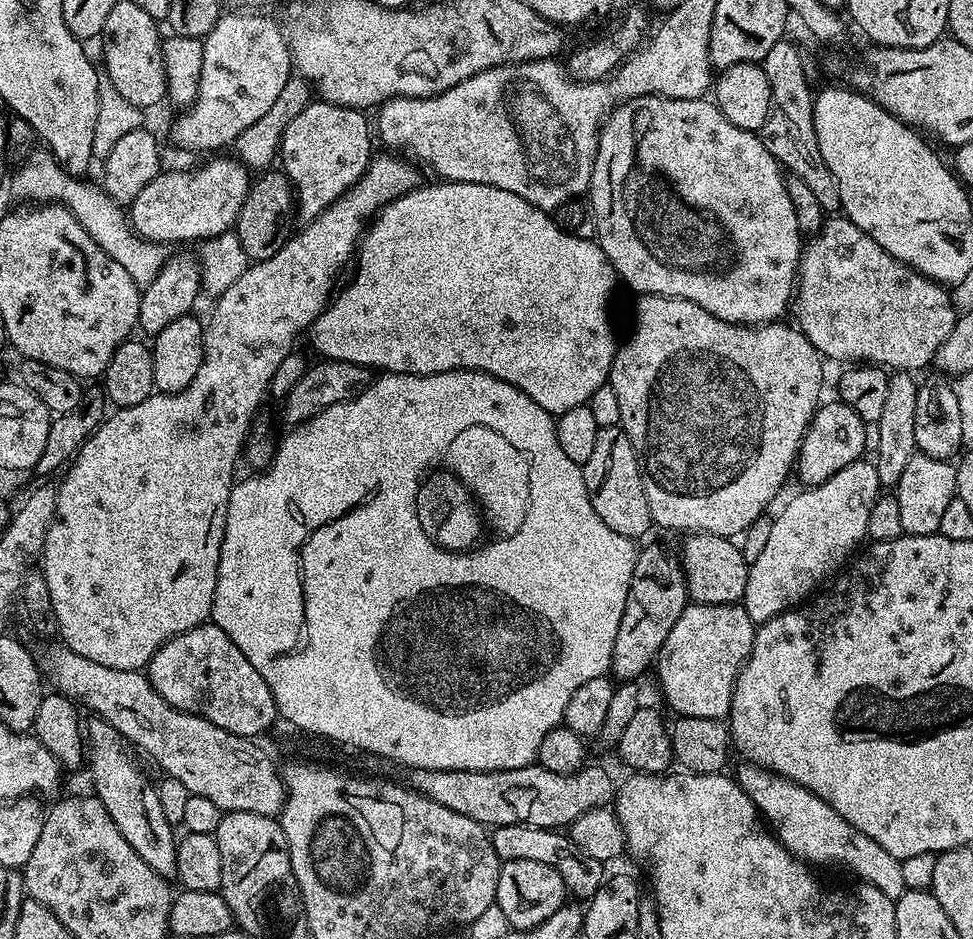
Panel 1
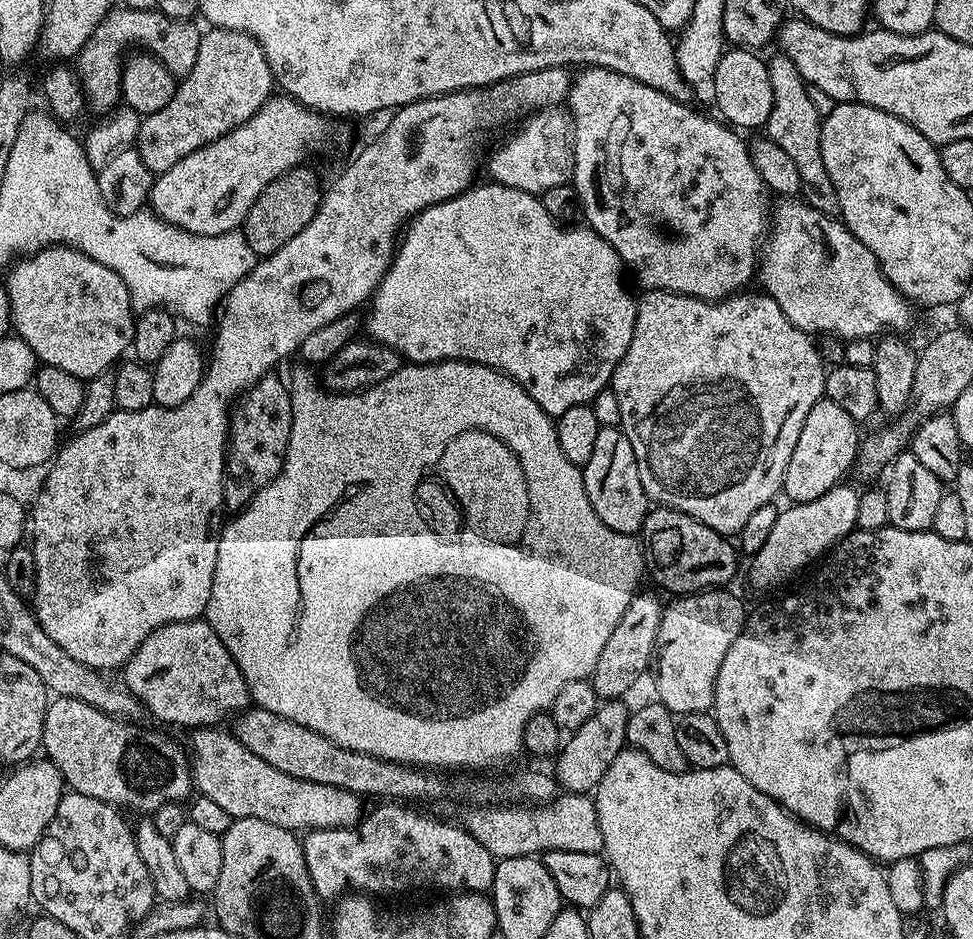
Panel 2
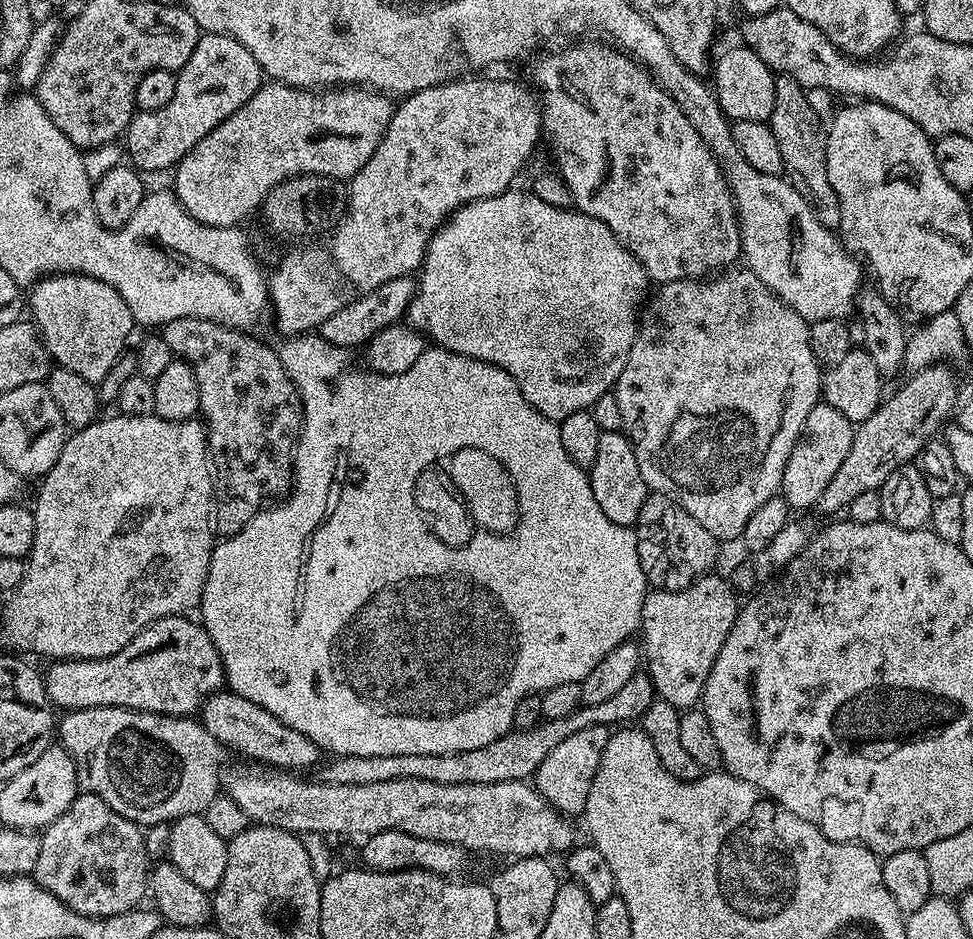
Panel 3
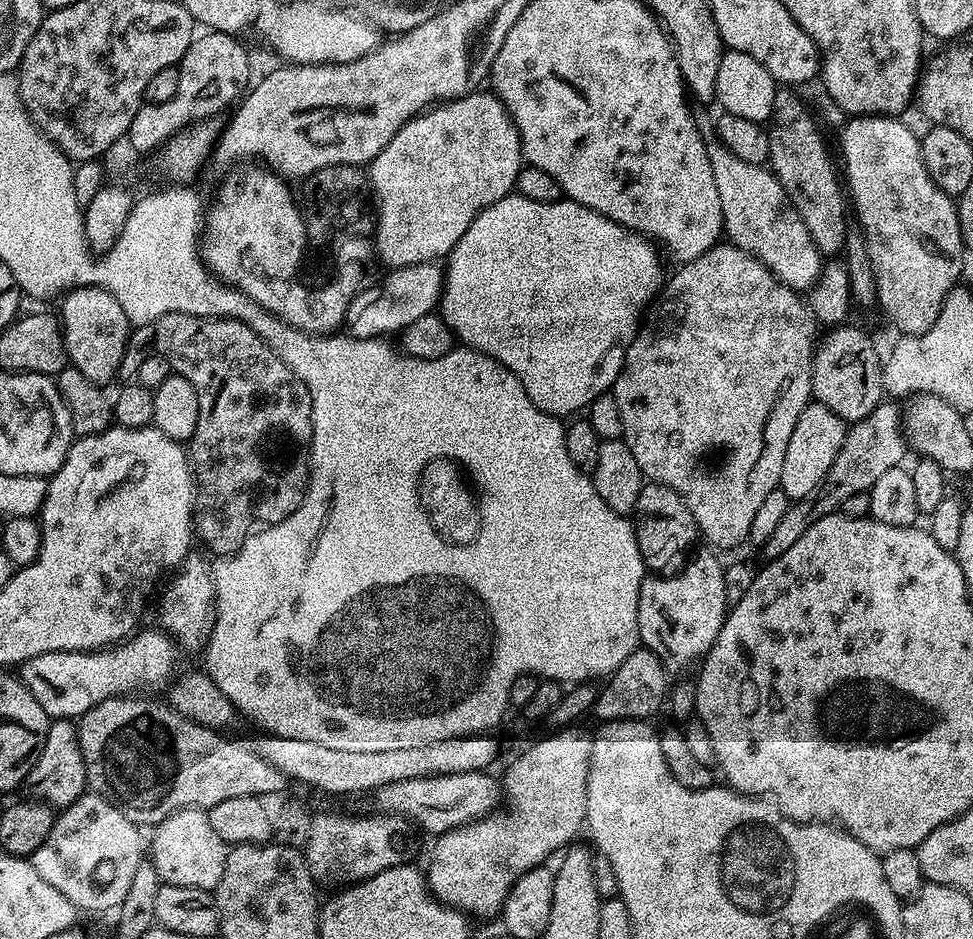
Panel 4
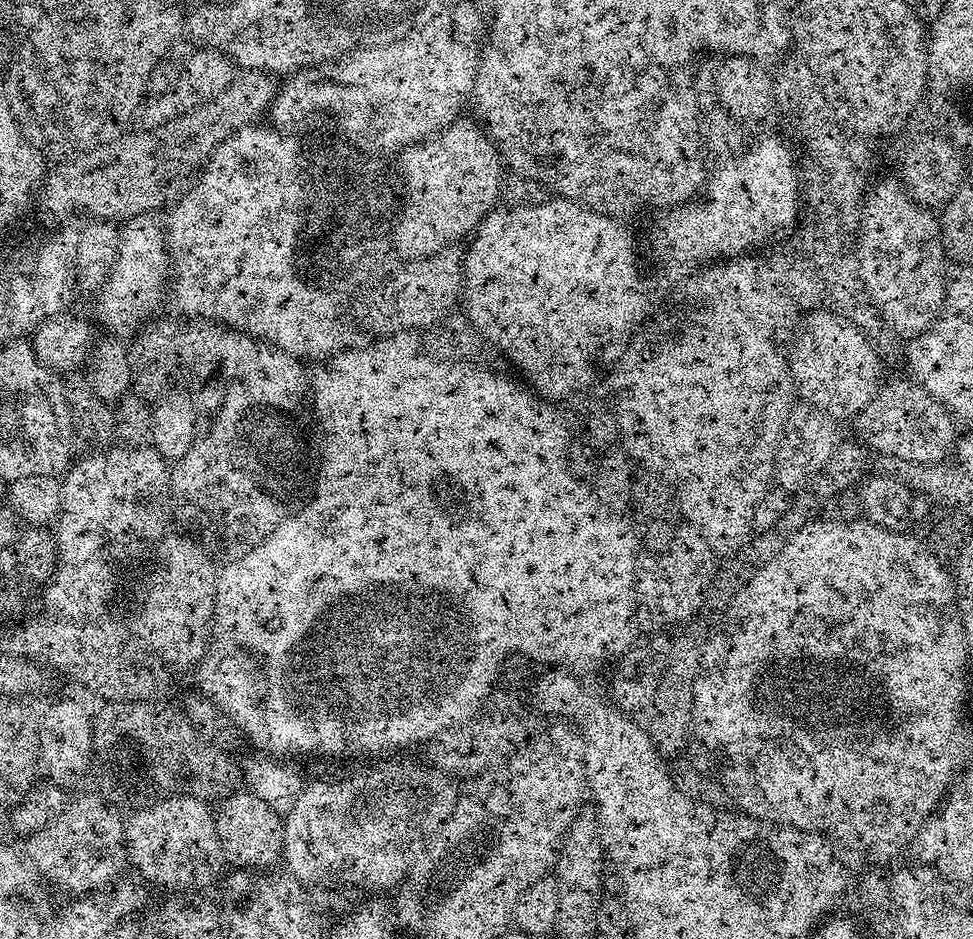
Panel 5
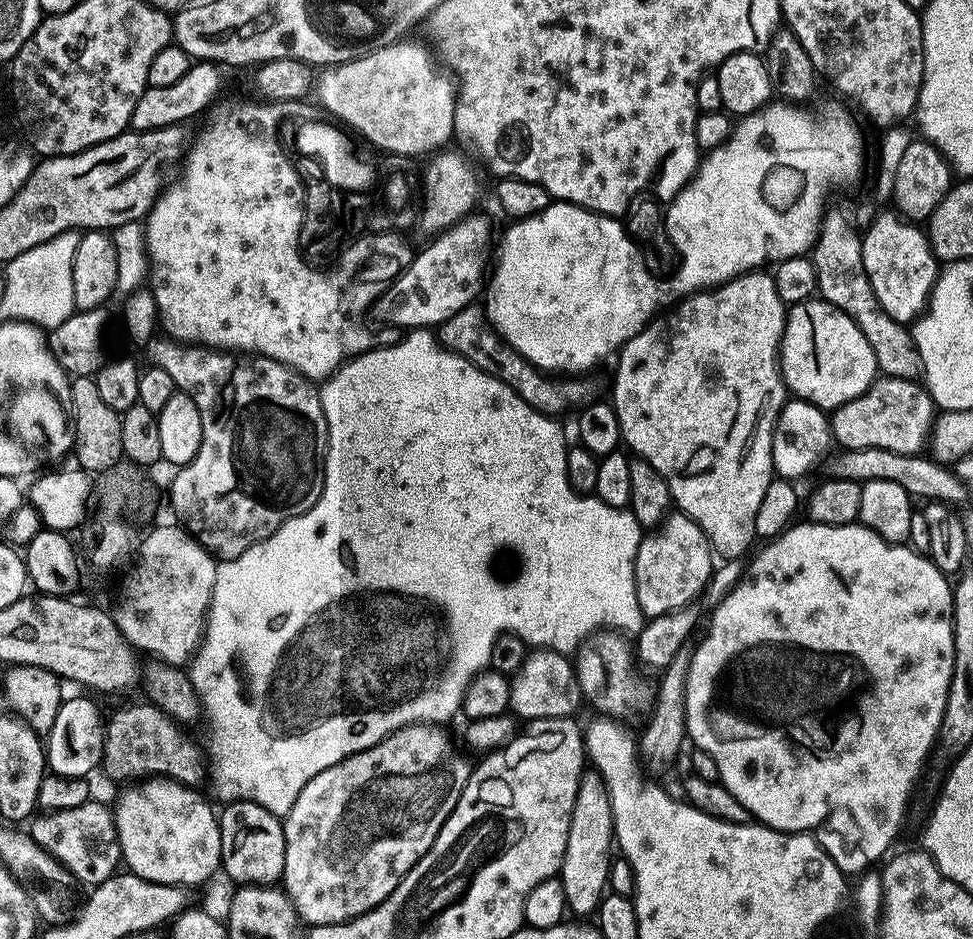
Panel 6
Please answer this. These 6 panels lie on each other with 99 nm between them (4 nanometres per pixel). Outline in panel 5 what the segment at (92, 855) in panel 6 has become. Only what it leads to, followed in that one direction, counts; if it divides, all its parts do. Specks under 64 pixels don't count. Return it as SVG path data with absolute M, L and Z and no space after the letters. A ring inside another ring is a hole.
M91 795L69 799L66 810L62 810L50 826L38 830L26 840L26 856L31 867L49 885L57 884L64 892L76 892L72 894L105 891L123 877L120 875L124 872L124 864L126 868L129 863L125 817L120 817L116 813L119 811L103 796Z

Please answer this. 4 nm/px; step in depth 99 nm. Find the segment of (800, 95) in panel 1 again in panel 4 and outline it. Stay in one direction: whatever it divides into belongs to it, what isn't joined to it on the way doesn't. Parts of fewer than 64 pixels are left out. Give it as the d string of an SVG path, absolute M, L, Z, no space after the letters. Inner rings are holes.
M788 86L776 89L772 118L766 128L769 138L767 163L770 171L780 179L780 184L798 210L802 222L806 222L806 230L810 230L814 246L821 253L836 254L844 247L844 232L849 225L849 221L844 220L846 192L838 177L837 165L836 168L832 165L832 158L824 145L824 138L815 118L808 113L803 98L784 87Z

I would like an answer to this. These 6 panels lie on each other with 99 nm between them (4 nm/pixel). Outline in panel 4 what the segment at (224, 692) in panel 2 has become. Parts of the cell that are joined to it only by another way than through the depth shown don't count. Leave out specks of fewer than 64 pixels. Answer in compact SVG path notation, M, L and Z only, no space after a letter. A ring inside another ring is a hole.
M159 627L137 631L115 646L109 646L90 652L51 652L38 654L34 658L24 661L19 665L18 678L34 694L34 699L46 710L52 720L71 720L84 716L91 708L98 706L98 702L106 702L115 696L128 696L140 694L143 688L160 688L172 683L177 675L176 652L178 645L171 636Z

